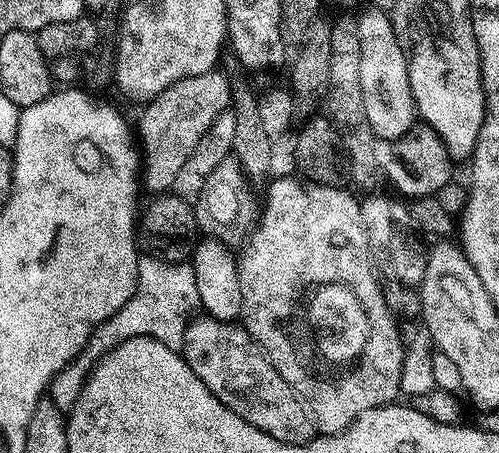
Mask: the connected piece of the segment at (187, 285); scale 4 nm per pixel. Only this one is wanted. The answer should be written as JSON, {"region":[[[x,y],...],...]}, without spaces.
{"region":[[[143,257],[139,261],[139,276],[135,279],[135,292],[113,317],[109,317],[91,335],[87,346],[68,367],[51,380],[50,398],[56,408],[70,409],[79,400],[88,376],[95,370],[101,357],[133,338],[156,339],[166,347],[182,348],[187,325],[193,318],[193,312],[199,307],[199,294],[195,284],[195,270],[190,262],[168,263],[159,257]]]}

